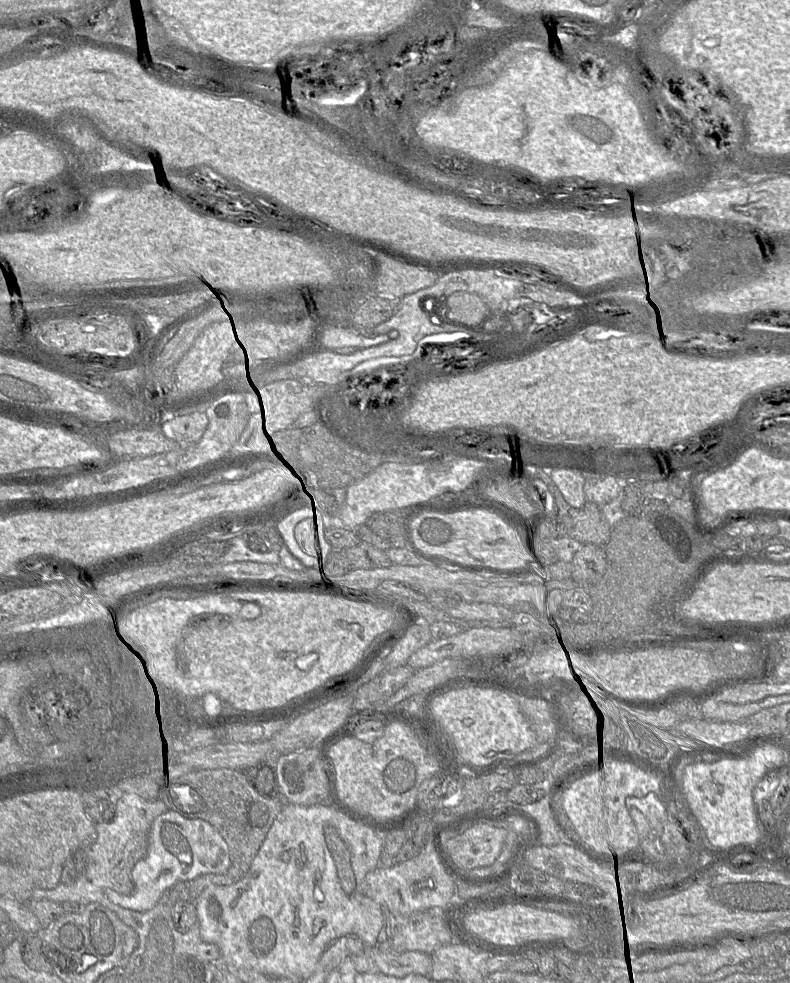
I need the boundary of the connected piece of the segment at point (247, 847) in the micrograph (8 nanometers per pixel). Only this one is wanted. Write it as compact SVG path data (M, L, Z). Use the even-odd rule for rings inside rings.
M263 763L254 767L253 769L241 771L241 770L231 770L231 769L199 769L193 770L183 774L162 774L161 784L160 784L160 799L164 801L167 806L168 812L177 812L182 816L189 819L201 819L210 823L225 840L230 854L231 865L225 874L220 874L225 876L226 885L231 885L239 881L249 870L250 865L259 851L263 841L265 840L267 833L271 829L273 823L282 812L282 810L290 803L283 803L283 795L281 794L280 788L277 783L275 763Z

